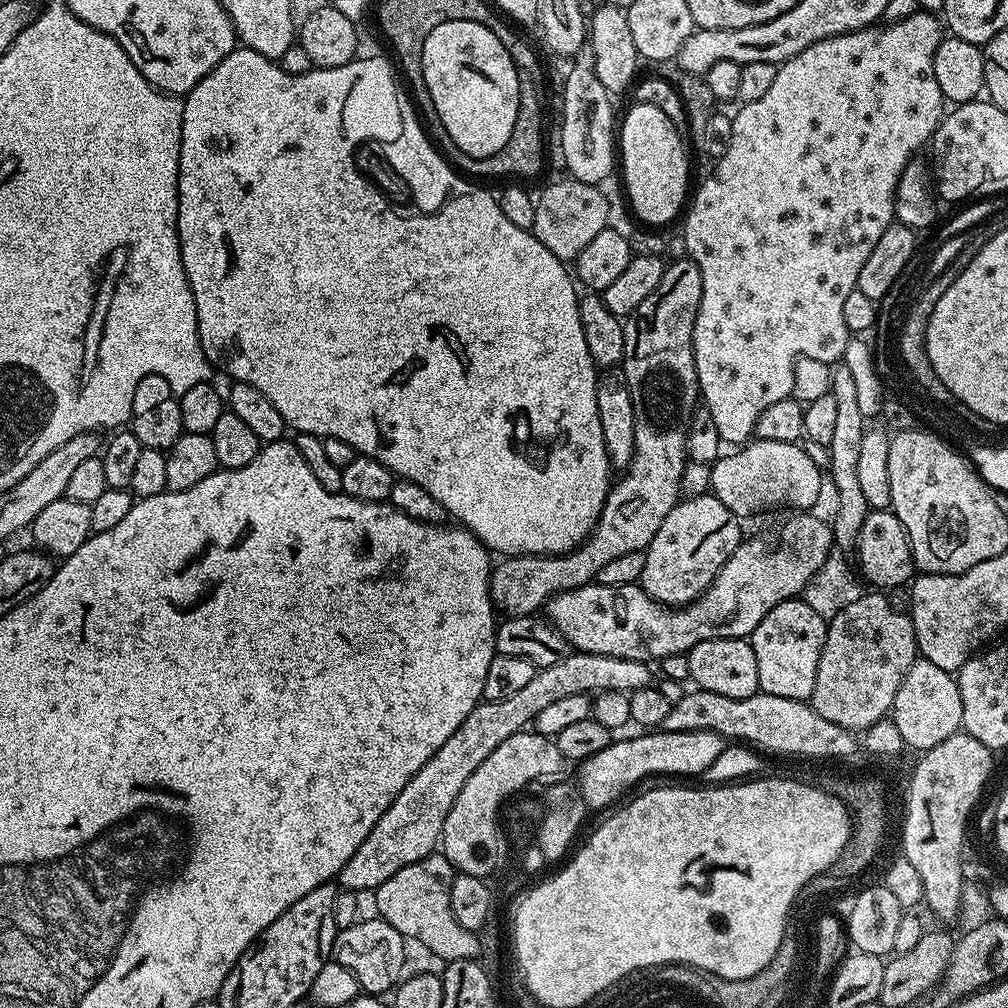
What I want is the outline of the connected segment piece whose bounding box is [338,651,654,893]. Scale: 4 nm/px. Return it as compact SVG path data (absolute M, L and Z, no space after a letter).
M573 651L552 666L537 669L529 685L509 698L481 701L458 726L458 730L454 730L454 734L450 734L450 738L438 746L438 754L434 754L434 758L430 758L430 762L426 762L426 766L422 766L422 770L418 770L418 774L406 782L402 794L390 802L386 814L382 814L374 830L366 834L366 842L362 842L362 846L354 850L350 862L342 866L338 877L339 887L349 888L352 892L371 893L382 886L386 878L398 874L402 866L410 866L410 862L418 862L437 851L446 826L446 814L450 814L450 806L454 806L454 798L458 798L470 774L474 774L474 770L478 770L478 766L482 766L482 762L486 762L486 758L490 758L490 754L494 754L494 750L502 746L506 738L523 731L551 703L580 693L631 694L653 683L650 668L651 665L643 660Z

